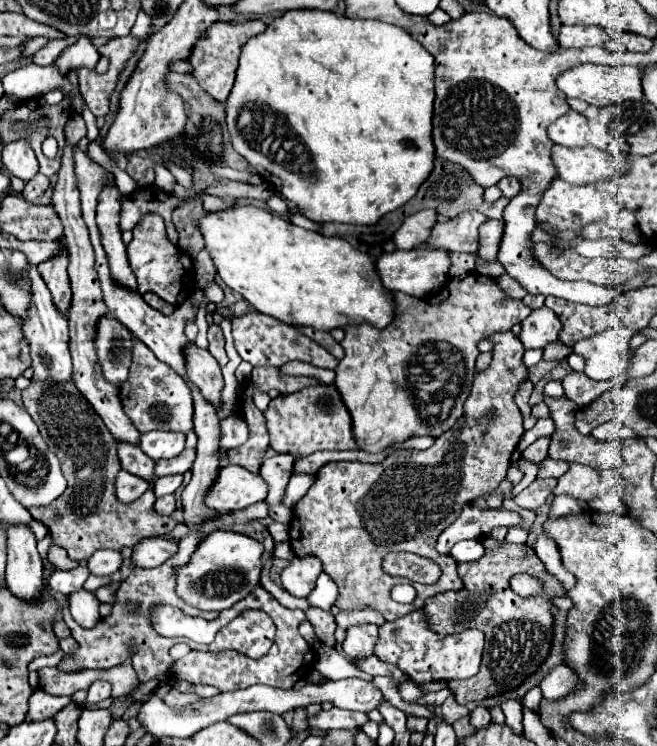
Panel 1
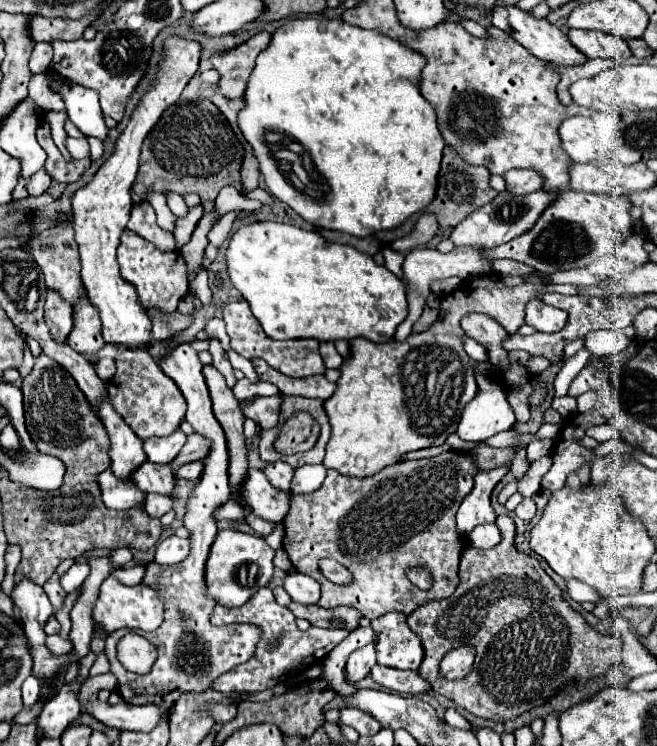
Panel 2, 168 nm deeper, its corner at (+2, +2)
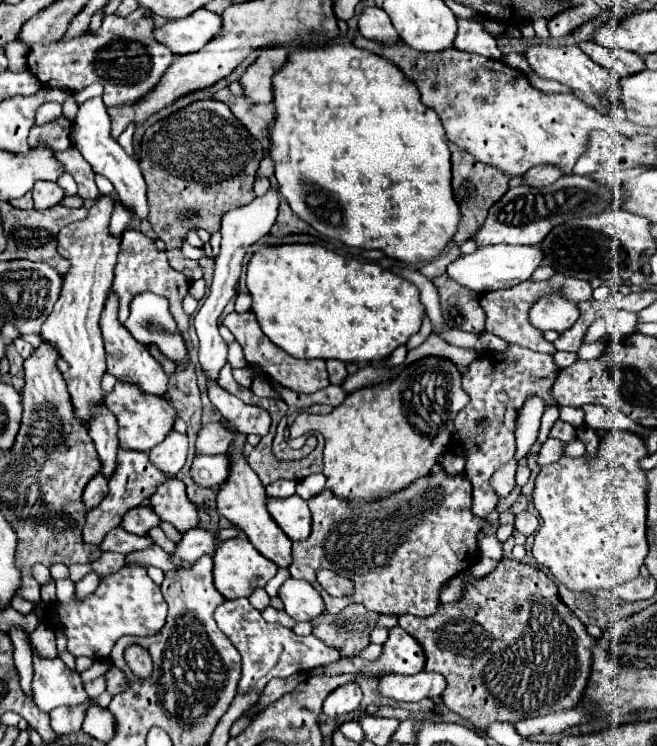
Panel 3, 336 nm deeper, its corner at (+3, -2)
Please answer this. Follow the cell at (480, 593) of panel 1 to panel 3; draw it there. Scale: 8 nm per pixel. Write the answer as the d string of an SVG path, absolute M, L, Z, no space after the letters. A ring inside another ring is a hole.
M501 559L499 567L489 573L487 577L483 577L481 581L477 581L475 585L471 585L465 593L465 597L457 603L449 603L449 605L439 605L437 607L437 613L431 615L431 617L415 617L415 615L401 615L399 617L399 627L405 629L411 637L415 637L423 649L425 649L425 657L427 657L427 665L425 665L425 671L437 671L441 673L445 679L447 679L447 689L443 691L441 699L443 703L459 713L461 717L465 719L471 719L471 723L481 729L481 727L487 727L495 721L505 721L505 723L517 723L521 719L527 719L527 717L539 717L539 715L547 715L547 713L553 713L553 711L565 711L565 709L573 709L581 703L581 697L583 697L583 691L585 691L585 685L587 685L587 679L589 679L589 673L591 673L591 659L593 659L593 645L595 645L595 639L587 635L585 631L585 625L577 619L577 615L559 599L559 593L557 593L557 585L537 567L531 567L531 565L525 565L525 563L519 563L519 561L507 561L507 559Z

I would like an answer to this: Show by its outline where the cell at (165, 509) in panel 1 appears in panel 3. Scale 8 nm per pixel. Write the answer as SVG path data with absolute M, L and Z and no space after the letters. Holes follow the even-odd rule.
M141 505L141 507L131 509L131 511L123 517L121 527L123 527L127 533L133 533L133 535L147 535L149 529L157 527L159 523L161 523L161 521L159 521L159 517L155 515L155 511Z

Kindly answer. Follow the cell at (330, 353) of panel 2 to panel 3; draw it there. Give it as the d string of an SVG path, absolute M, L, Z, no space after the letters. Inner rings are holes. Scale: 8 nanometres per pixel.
M329 359L329 361L327 361L327 371L329 371L329 381L331 381L331 385L343 385L343 381L345 381L345 377L347 377L345 363L335 361L335 359Z

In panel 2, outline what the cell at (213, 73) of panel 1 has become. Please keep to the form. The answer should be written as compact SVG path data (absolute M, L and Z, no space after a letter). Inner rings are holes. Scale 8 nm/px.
M260 31L252 35L248 41L234 49L224 49L224 51L214 51L210 55L212 67L220 73L218 81L218 91L228 97L228 99L238 99L242 97L242 91L246 87L246 79L254 67L254 61L258 53L270 43L270 33Z

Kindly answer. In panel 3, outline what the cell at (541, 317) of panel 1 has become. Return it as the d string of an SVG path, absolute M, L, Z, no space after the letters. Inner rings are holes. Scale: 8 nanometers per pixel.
M551 293L531 307L529 319L541 331L567 331L579 319L579 307L577 303L565 299L563 293Z

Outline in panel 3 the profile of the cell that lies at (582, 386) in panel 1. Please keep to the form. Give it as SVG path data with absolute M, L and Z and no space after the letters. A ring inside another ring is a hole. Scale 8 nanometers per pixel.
M583 405L583 411L585 411L585 423L591 427L591 429L611 429L609 421L611 421L611 413L601 407L601 405Z

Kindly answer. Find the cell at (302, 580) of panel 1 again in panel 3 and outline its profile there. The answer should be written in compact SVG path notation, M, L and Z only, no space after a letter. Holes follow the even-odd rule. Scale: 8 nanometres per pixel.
M287 579L279 589L279 597L285 603L285 613L295 621L311 621L325 613L323 597L307 581Z

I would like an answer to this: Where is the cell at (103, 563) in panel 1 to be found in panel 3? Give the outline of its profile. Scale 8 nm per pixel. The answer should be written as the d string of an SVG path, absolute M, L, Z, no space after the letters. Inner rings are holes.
M151 545L143 551L133 551L127 555L127 563L141 563L141 565L153 565L159 567L161 571L173 571L175 565L169 559L169 555L159 547L159 545Z

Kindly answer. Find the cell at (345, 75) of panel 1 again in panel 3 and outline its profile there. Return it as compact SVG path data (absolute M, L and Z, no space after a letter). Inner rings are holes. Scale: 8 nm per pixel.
M335 43L323 49L297 49L289 55L289 63L273 77L273 89L275 89L273 103L277 109L277 119L271 127L269 139L273 143L271 159L275 161L275 177L279 183L279 193L283 195L283 199L289 201L291 209L303 221L307 221L313 229L317 229L325 237L339 239L341 243L349 247L379 249L387 257L403 261L403 263L431 261L443 253L443 249L451 243L453 233L457 233L457 225L461 221L461 209L457 201L453 201L451 155L447 149L445 129L441 127L437 113L421 103L415 85L407 81L405 75L393 63L347 43Z

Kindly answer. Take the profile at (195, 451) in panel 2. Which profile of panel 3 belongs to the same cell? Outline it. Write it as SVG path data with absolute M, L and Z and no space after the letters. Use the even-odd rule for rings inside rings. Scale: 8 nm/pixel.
M209 423L209 425L201 427L201 431L199 431L197 453L205 453L205 455L227 453L231 443L233 443L231 429L227 429L223 423Z

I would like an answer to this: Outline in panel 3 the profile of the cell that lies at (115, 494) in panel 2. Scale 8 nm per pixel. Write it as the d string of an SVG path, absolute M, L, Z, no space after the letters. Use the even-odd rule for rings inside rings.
M97 473L97 475L89 481L89 485L85 487L85 493L83 493L85 507L87 507L87 509L97 507L97 505L103 501L105 495L107 495L107 479L105 479L101 473Z

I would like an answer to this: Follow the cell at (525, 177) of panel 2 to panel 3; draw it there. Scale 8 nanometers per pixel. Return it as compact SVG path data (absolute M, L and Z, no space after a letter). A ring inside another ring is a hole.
M537 165L537 167L529 169L523 179L531 187L547 187L553 181L557 181L561 175L563 175L561 169L557 169L555 165Z

